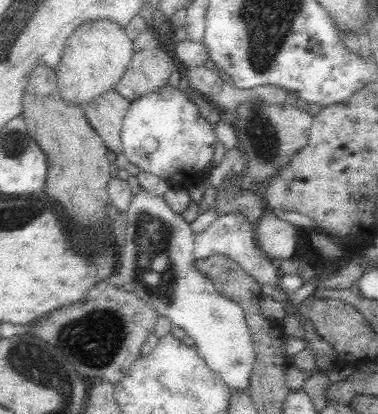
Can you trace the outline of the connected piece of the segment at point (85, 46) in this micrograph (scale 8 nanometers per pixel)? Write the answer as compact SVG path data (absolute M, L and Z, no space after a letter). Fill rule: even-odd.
M104 20L101 23L83 25L69 41L67 51L63 53L63 63L57 67L57 85L61 100L67 106L85 107L109 91L116 90L123 73L127 71L134 55L132 40L125 30L115 22Z

